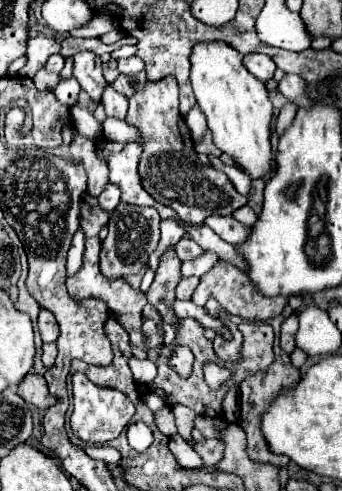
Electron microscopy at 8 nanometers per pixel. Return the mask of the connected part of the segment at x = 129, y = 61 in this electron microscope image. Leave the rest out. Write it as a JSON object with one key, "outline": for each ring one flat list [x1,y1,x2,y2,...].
{"outline":[[120,58,118,60,118,70,120,74,126,74,126,76,132,76,132,74,138,74,140,70,144,70,144,62,140,58]]}

